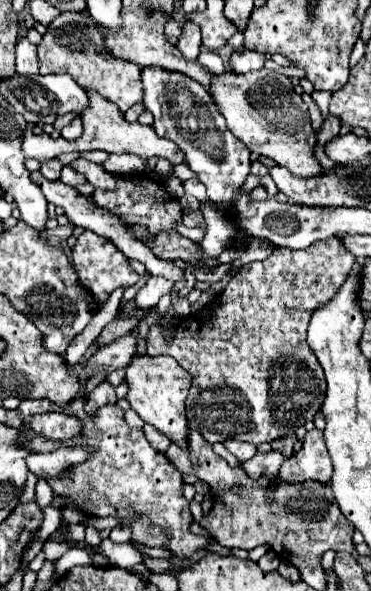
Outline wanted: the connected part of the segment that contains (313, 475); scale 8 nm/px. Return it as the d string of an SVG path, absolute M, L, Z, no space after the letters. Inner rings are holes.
M313 429L305 435L303 449L285 461L285 467L281 467L279 479L295 481L295 483L315 479L321 483L329 483L331 473L333 473L333 467L323 441L323 433Z

